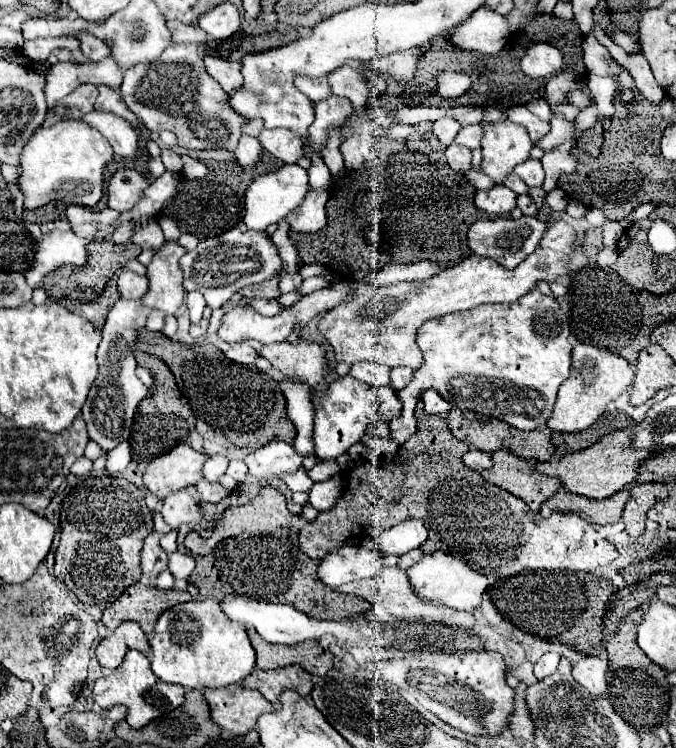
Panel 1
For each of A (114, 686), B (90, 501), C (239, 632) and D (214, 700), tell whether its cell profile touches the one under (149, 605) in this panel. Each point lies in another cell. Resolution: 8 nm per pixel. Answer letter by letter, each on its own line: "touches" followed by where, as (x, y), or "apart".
A: apart
B: touches (123, 591)
C: touches (164, 612)
D: apart

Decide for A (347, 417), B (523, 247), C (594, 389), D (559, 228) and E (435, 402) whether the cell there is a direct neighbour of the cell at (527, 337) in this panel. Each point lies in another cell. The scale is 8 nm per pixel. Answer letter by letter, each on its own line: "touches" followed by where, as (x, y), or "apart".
A: touches (401, 407)
B: apart
C: touches (563, 383)
D: touches (459, 311)
E: touches (440, 395)

